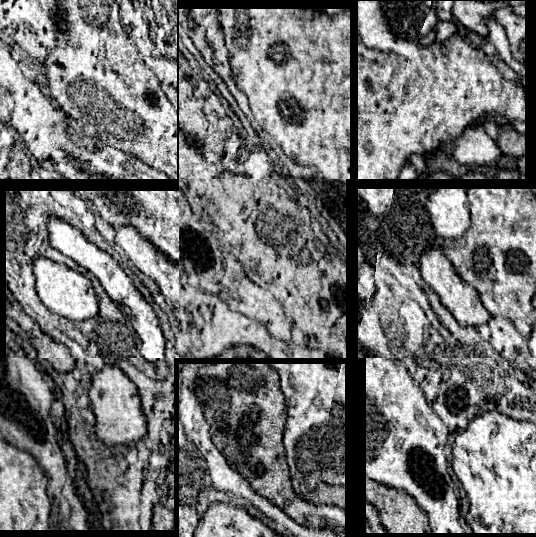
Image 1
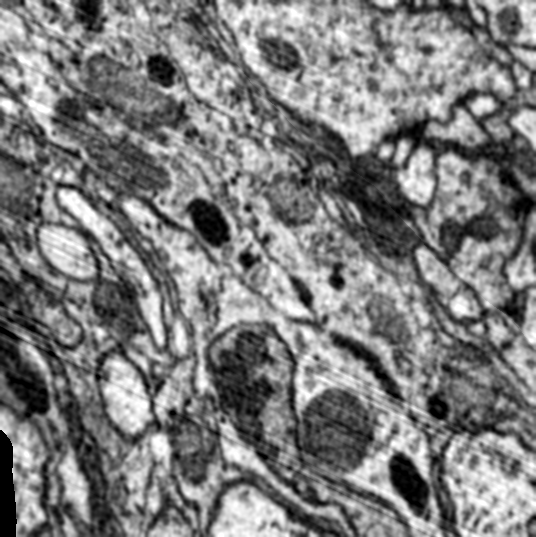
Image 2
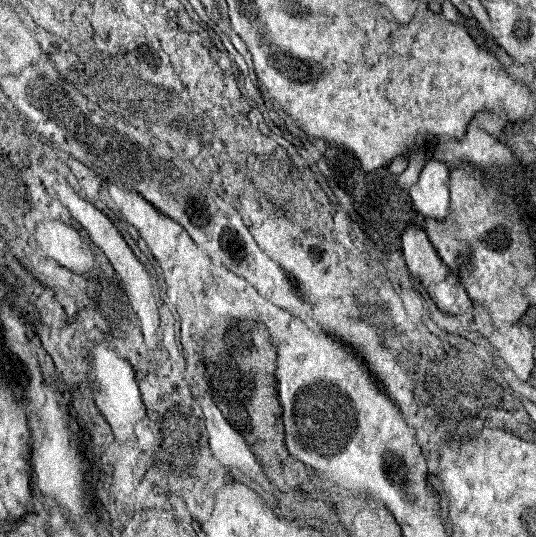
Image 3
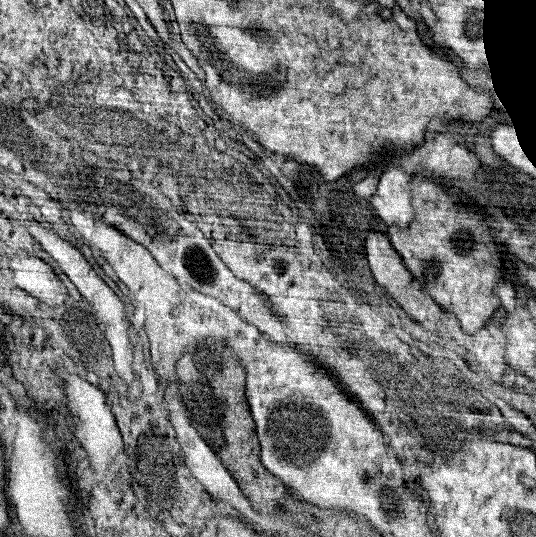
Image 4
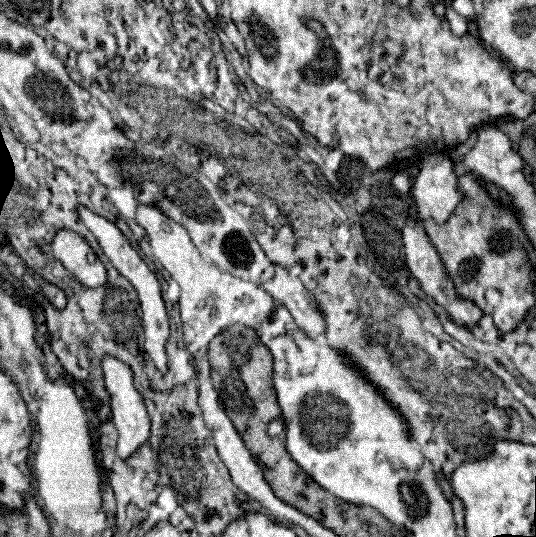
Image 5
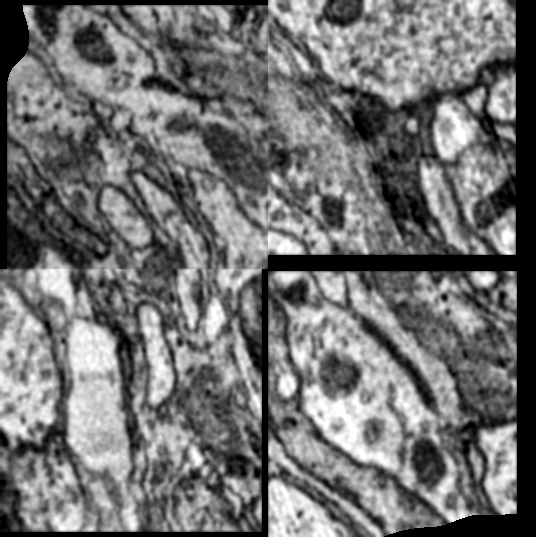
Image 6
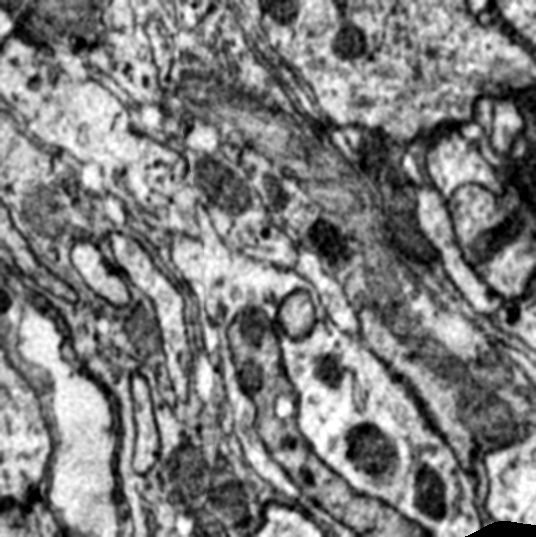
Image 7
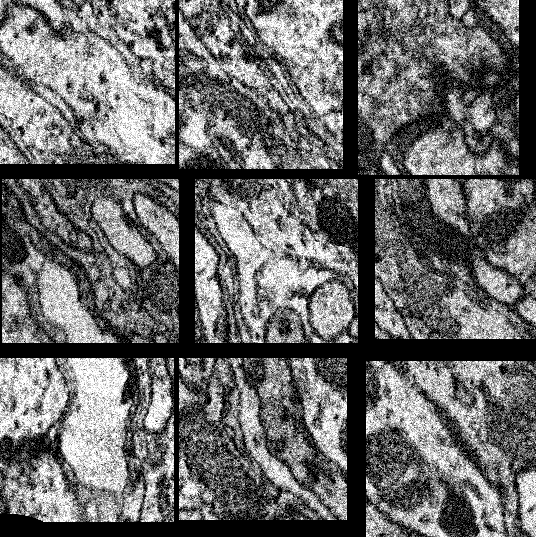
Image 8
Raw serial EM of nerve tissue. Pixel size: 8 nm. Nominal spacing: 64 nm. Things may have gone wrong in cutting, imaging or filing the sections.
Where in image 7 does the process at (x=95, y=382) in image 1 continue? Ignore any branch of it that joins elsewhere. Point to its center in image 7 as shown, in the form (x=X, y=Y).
(x=148, y=443)

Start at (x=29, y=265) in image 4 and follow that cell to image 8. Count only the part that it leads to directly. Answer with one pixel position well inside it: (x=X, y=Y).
(x=123, y=234)

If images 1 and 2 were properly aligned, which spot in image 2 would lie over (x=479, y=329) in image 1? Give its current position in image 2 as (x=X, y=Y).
(x=471, y=321)

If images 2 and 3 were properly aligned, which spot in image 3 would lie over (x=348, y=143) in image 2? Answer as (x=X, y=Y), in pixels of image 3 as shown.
(x=361, y=156)

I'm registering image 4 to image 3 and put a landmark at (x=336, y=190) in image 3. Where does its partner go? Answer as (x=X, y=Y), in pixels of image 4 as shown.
(x=297, y=202)

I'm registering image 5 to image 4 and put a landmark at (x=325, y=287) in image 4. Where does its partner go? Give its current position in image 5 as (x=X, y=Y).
(x=359, y=276)

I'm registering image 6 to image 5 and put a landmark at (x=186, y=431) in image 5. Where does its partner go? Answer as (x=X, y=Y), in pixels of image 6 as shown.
(x=212, y=376)

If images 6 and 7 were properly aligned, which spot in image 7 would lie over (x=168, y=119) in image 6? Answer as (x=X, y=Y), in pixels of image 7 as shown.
(x=141, y=171)

